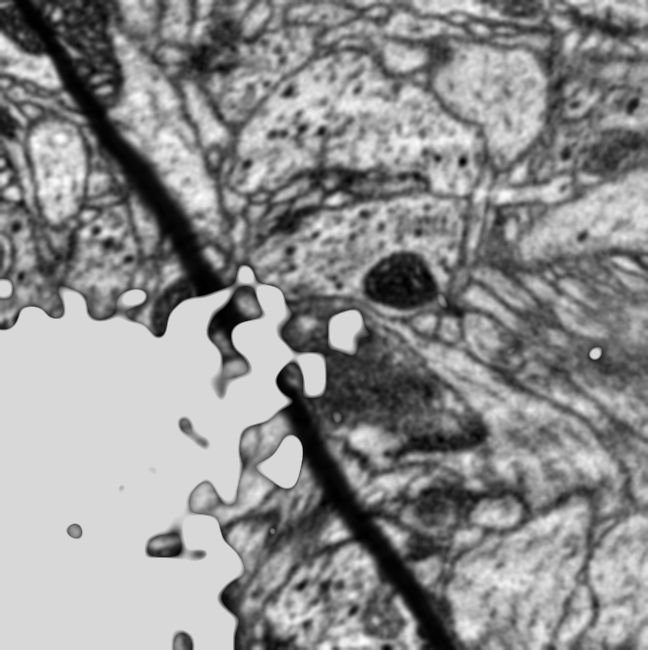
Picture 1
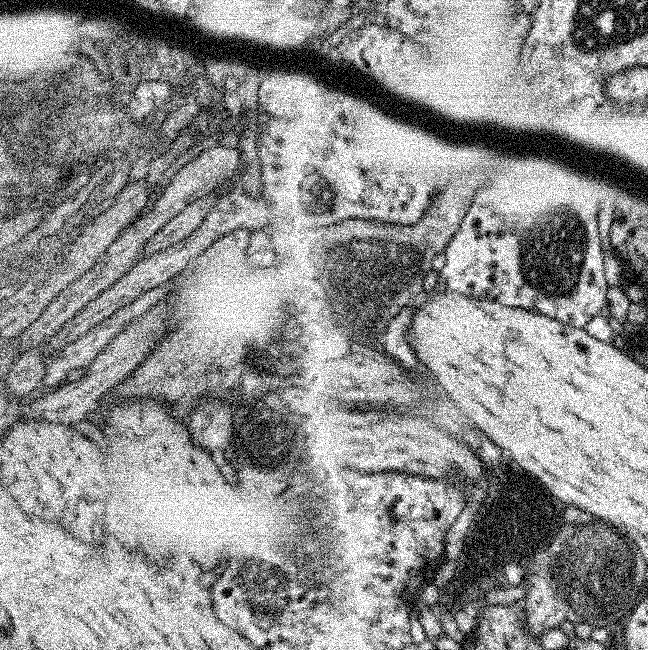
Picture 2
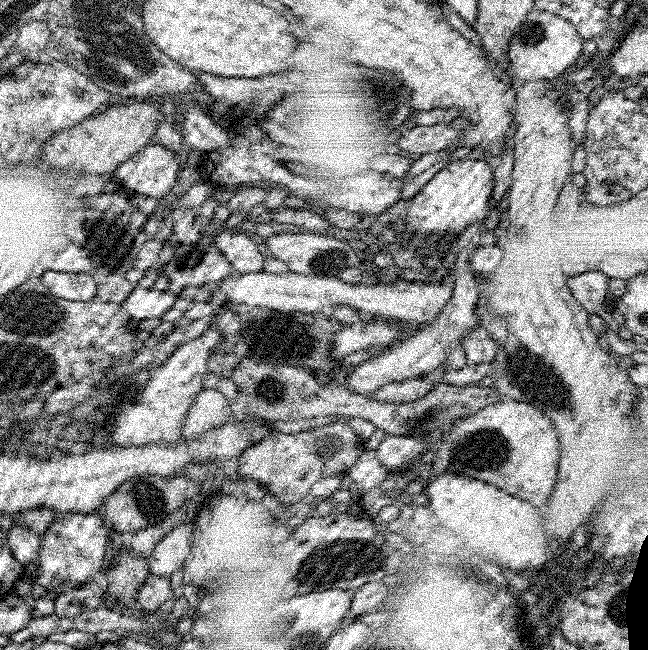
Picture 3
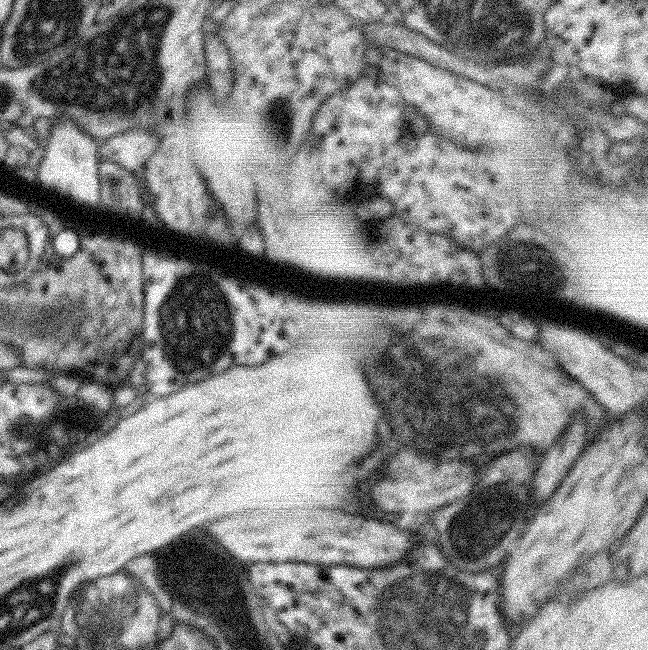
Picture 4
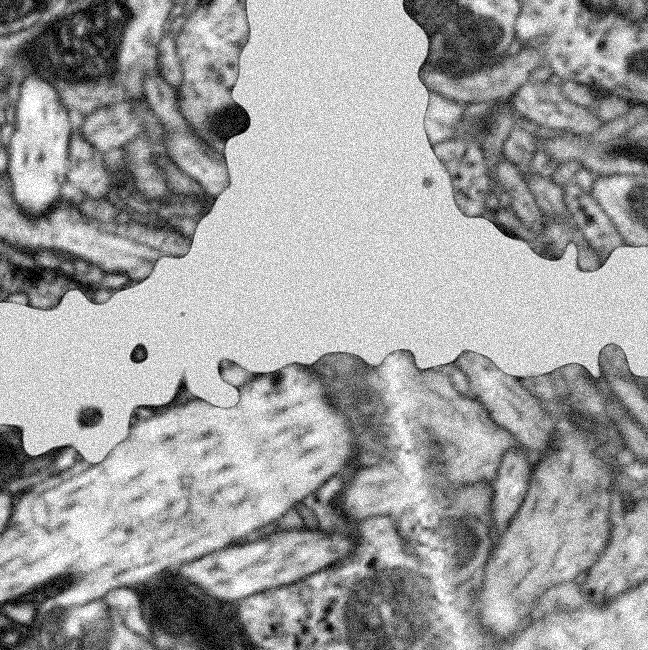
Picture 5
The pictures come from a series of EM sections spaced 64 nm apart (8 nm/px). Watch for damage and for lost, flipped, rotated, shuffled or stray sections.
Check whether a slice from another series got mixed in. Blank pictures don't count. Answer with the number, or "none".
3

